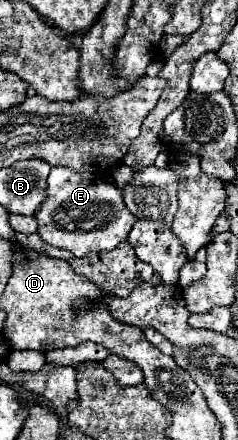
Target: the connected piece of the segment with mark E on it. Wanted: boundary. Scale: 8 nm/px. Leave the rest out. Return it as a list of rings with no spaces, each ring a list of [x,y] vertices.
[[[54,167],[48,177],[46,199],[36,213],[40,237],[54,247],[72,251],[82,257],[90,251],[112,251],[118,243],[126,241],[136,217],[126,209],[122,191],[116,189],[110,177],[94,173],[78,173],[64,167]]]

